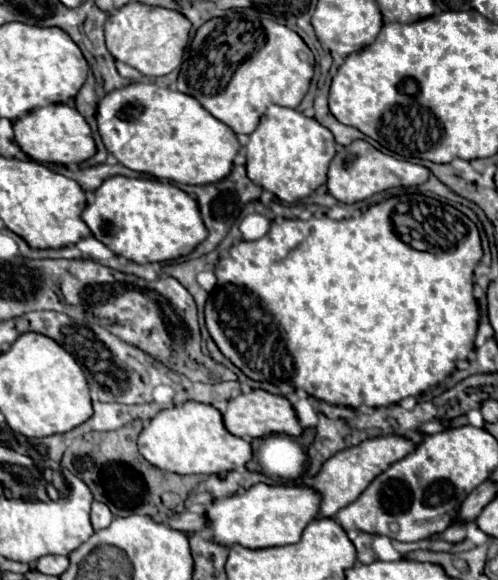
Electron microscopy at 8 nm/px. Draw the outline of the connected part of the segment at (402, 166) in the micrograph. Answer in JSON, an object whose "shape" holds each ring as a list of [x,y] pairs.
{"shape":[[[356,140],[348,146],[342,146],[336,158],[330,164],[328,172],[328,192],[344,204],[354,204],[366,200],[382,190],[396,188],[396,186],[418,186],[424,184],[430,176],[430,170],[420,164],[391,154],[385,154],[368,144],[366,140]]]}

